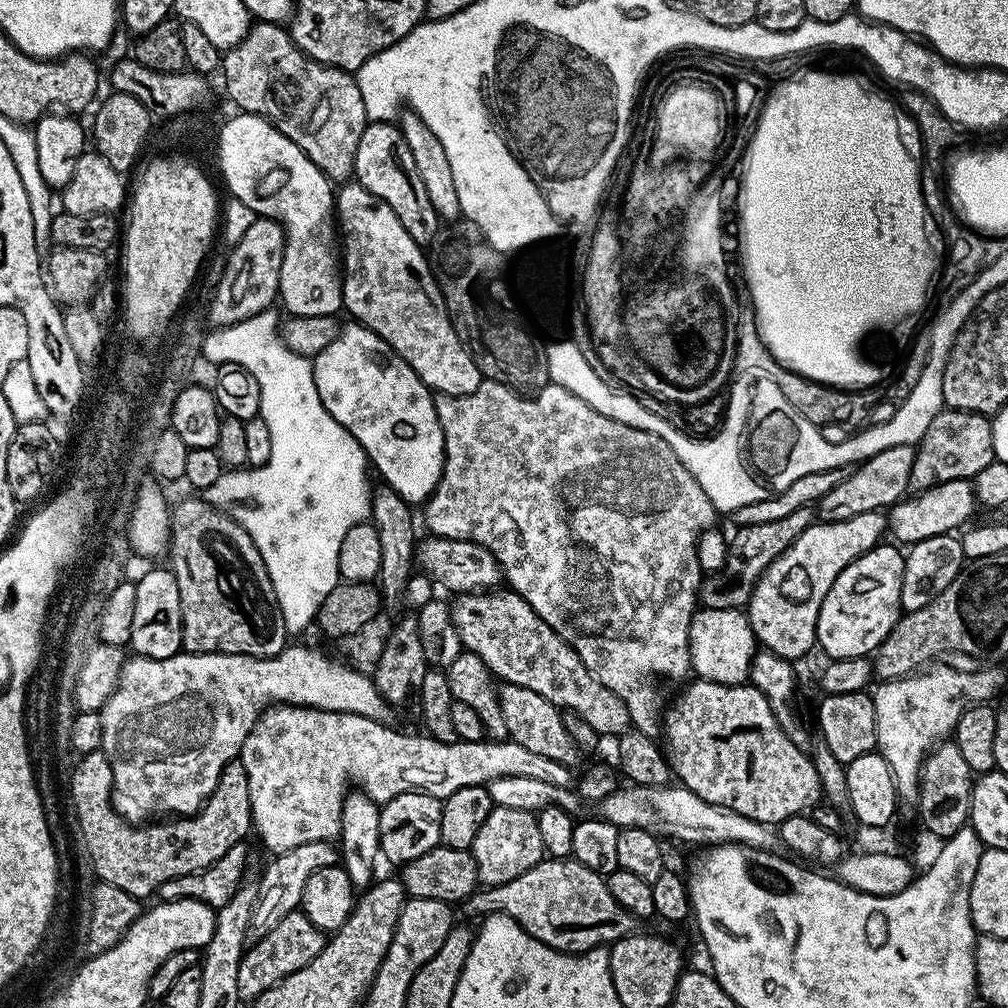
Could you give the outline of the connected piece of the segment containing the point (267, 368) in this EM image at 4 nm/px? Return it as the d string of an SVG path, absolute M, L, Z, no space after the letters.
M272 310L260 312L237 324L216 328L209 331L204 339L202 356L205 361L208 359L212 366L237 364L250 370L257 379L262 390L260 417L266 426L270 426L270 462L257 468L248 466L243 470L224 471L214 486L203 489L202 498L211 508L225 512L231 520L238 522L238 526L242 526L242 530L246 530L246 534L250 534L270 574L289 637L296 638L299 632L313 627L322 602L326 602L326 594L341 583L338 550L342 546L342 538L346 538L346 530L350 530L350 526L358 526L371 517L373 489L368 488L368 455L328 413L326 406L322 406L322 398L318 398L318 390L314 386L312 360L290 350L282 335L282 320L274 313Z

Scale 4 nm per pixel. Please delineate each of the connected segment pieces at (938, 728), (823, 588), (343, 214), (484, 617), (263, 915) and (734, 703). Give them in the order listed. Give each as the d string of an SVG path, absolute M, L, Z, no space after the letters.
M939 664L902 680L877 683L876 692L871 693L876 715L876 747L890 766L896 779L896 795L903 803L905 800L915 805L920 799L920 772L924 769L925 755L955 733L958 718L969 706L991 701L991 696L995 697L1004 684L1004 676L996 666L981 667L984 668L981 672L955 672Z
M883 511L854 514L854 518L833 524L813 522L777 560L770 562L752 591L746 615L757 641L767 651L793 662L815 649L818 614L830 586L834 586L838 574L850 562L881 543L880 535L885 532Z
M345 182L339 185L338 191L334 196L334 215L338 221L338 232L342 237L342 275L344 278L344 308L349 312L353 321L365 324L370 330L374 330L384 341L393 348L397 354L407 362L414 370L414 374L418 374L418 378L433 393L443 394L445 396L468 396L474 390L478 390L478 386L482 383L482 377L478 366L474 362L474 358L464 347L463 342L458 338L458 334L454 330L452 320L448 316L448 311L444 305L444 299L440 293L440 287L436 284L436 277L433 269L430 267L430 260L424 257L425 249L414 242L414 238L410 238L410 234L406 234L406 226L402 226L402 222L398 222L398 214L394 214L394 210L390 210L390 206L386 206L386 202L382 202L378 198L374 198L374 194L370 194L370 190L366 190L360 184L355 182Z
M489 590L459 595L451 607L461 645L478 654L492 675L507 684L526 686L565 711L576 712L601 737L623 735L631 727L626 704L602 686L581 656L516 592Z
M327 840L318 842L306 842L306 846L294 846L294 850L286 850L271 857L272 861L264 868L264 873L258 876L260 886L260 899L257 900L252 917L250 918L250 927L248 928L249 941L255 942L261 940L286 914L297 911L300 908L300 899L302 890L306 890L306 878L314 870L322 870L322 866L330 866L337 863L338 852L335 847Z
M696 678L688 686L662 720L668 763L683 787L714 806L769 826L779 826L786 818L801 815L821 799L820 775L814 770L809 753L786 738L766 698L751 683L719 684Z

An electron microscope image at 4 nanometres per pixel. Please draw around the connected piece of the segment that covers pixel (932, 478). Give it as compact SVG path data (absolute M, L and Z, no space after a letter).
M945 407L938 418L930 422L930 427L926 429L926 434L916 448L908 486L913 493L917 493L930 490L942 482L972 480L995 459L991 419L977 412Z

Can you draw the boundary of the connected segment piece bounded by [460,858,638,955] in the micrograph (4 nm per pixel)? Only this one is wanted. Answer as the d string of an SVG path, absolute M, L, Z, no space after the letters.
M545 858L531 867L526 873L511 879L504 884L491 885L487 888L478 888L464 901L461 901L465 919L480 920L490 913L504 912L514 918L524 932L538 938L544 945L560 952L569 952L576 955L589 952L590 949L602 945L610 946L621 938L631 935L637 929L637 921L628 911L618 906L614 896L610 893L607 879L589 867L582 866L574 858Z

